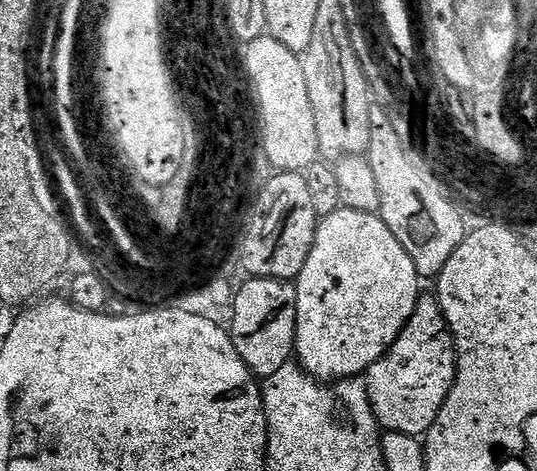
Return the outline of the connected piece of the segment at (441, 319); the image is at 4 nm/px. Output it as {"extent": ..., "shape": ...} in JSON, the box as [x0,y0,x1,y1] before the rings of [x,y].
{"extent":[364,295,458,438],"shape":[[[422,295],[418,298],[418,306],[414,308],[413,315],[402,329],[402,334],[395,339],[393,347],[371,369],[366,370],[364,396],[383,430],[421,438],[436,423],[446,402],[446,396],[454,386],[456,374],[458,354],[454,351],[454,336],[450,334],[450,327],[446,324],[446,317],[438,305],[437,296]]]}

